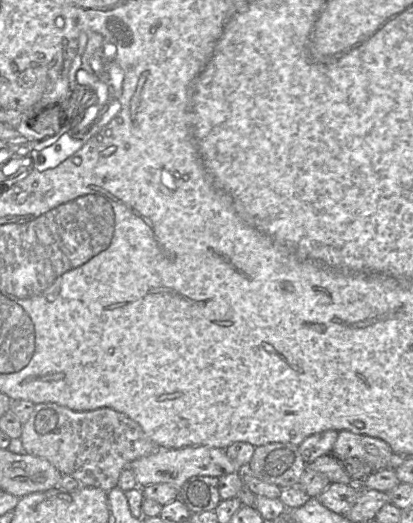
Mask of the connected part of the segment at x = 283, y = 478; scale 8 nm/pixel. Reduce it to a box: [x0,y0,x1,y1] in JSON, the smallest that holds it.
[244,442,306,488]

